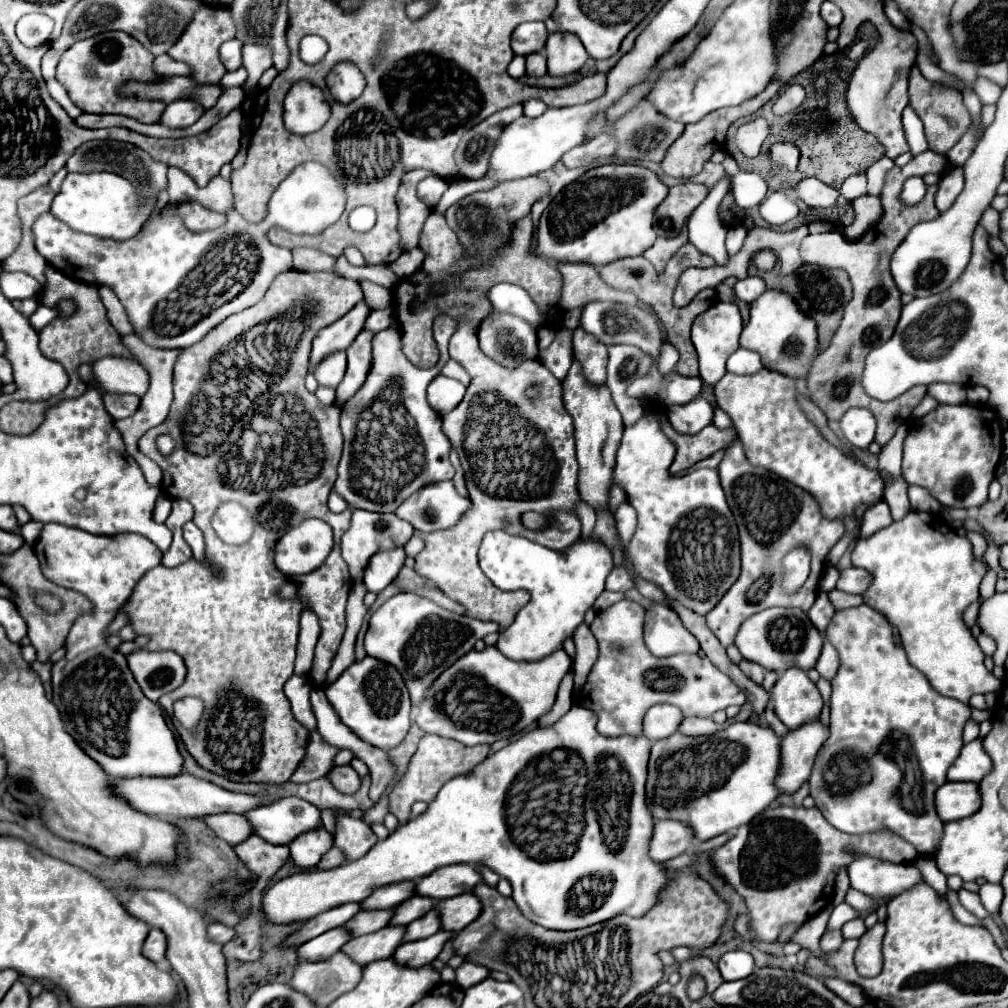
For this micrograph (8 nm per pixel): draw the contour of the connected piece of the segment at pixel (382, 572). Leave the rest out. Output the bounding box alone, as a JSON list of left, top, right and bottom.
[363,548,405,594]

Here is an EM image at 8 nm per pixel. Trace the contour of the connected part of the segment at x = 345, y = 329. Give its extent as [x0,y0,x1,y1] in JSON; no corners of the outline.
[311,302,369,368]

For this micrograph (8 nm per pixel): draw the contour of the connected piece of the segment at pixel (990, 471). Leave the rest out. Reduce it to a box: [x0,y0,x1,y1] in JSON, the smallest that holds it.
[903,404,1003,508]

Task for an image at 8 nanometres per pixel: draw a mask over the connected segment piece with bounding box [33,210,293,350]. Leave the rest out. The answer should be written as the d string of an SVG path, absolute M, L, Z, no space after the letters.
M229 212L227 222L219 230L209 230L201 234L189 232L181 220L175 218L153 218L143 232L139 232L131 240L115 242L115 240L99 240L97 236L87 236L79 232L71 232L67 224L55 220L51 214L43 214L35 226L35 246L39 254L53 266L59 268L65 276L75 280L87 281L97 286L108 286L117 294L125 312L135 328L135 334L143 334L143 342L161 348L161 350L175 350L187 348L201 340L213 326L223 322L229 314L245 310L257 304L263 296L273 278L285 270L285 264L293 264L291 250L273 246L267 236L267 226L249 224L243 220L239 212Z

